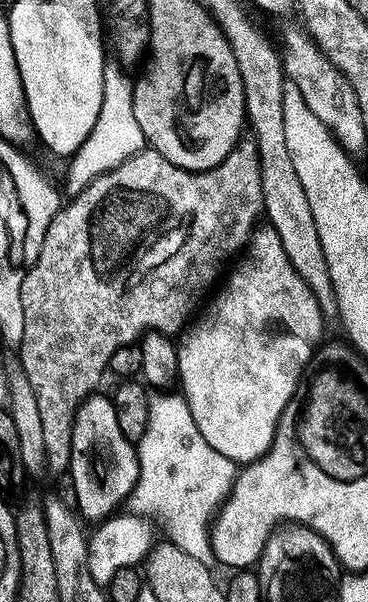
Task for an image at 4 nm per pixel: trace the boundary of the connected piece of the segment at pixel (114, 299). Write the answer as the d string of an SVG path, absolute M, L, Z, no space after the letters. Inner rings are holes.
M243 138L235 145L233 151L220 164L204 172L190 172L184 168L174 168L167 159L151 150L138 152L133 158L121 162L111 172L106 172L88 184L78 193L76 200L62 205L55 217L45 226L43 245L35 256L35 265L23 272L21 282L21 306L25 310L25 330L21 342L17 345L19 352L18 367L23 368L37 399L38 413L41 414L42 441L45 444L46 471L66 473L71 467L71 447L73 446L73 422L79 405L96 391L103 380L103 372L108 371L113 350L126 344L134 344L149 332L158 332L161 336L175 338L184 331L185 325L196 311L195 303L199 295L207 288L207 283L219 272L219 263L227 260L235 251L248 243L261 213L264 211L262 198L262 176L259 165L258 146L254 139Z

